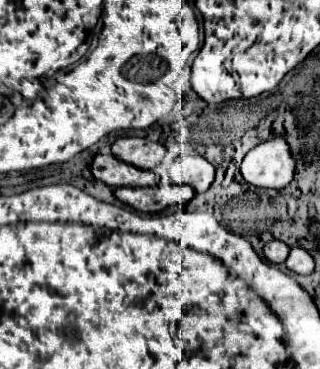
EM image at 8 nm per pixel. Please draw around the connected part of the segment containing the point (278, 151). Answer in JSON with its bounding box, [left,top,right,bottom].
[241,135,295,189]

